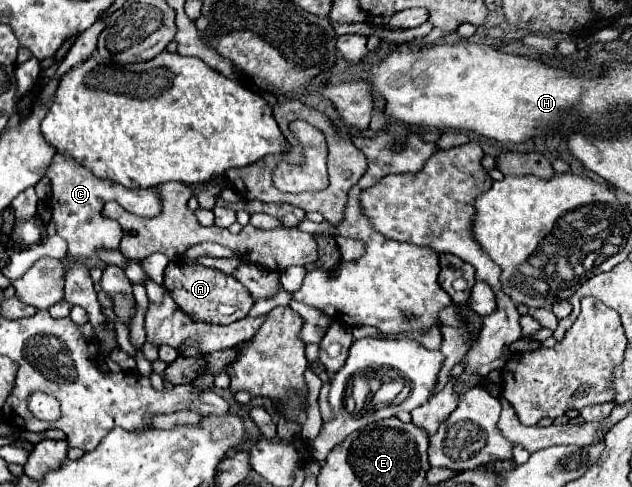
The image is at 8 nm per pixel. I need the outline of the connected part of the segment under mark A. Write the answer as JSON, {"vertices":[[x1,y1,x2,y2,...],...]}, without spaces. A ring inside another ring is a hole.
{"vertices":[[187,258,173,260,167,264,163,286,169,288,175,304,195,322,231,324,235,320,241,320,243,316,247,316,249,308,253,306,253,298,249,296,249,290,239,280,235,280,229,274,223,274,221,270,207,268,195,260,187,260],[217,304,231,304,237,308,237,312,233,312,231,316,221,316,221,314,217,314]]}

